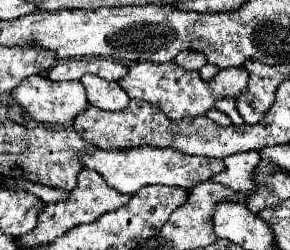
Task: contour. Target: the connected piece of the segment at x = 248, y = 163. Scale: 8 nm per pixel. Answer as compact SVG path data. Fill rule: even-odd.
M246 151L246 153L236 153L228 155L224 159L226 171L220 175L214 175L212 182L228 185L234 191L252 191L254 189L254 179L252 179L252 169L258 165L258 153L256 151Z

